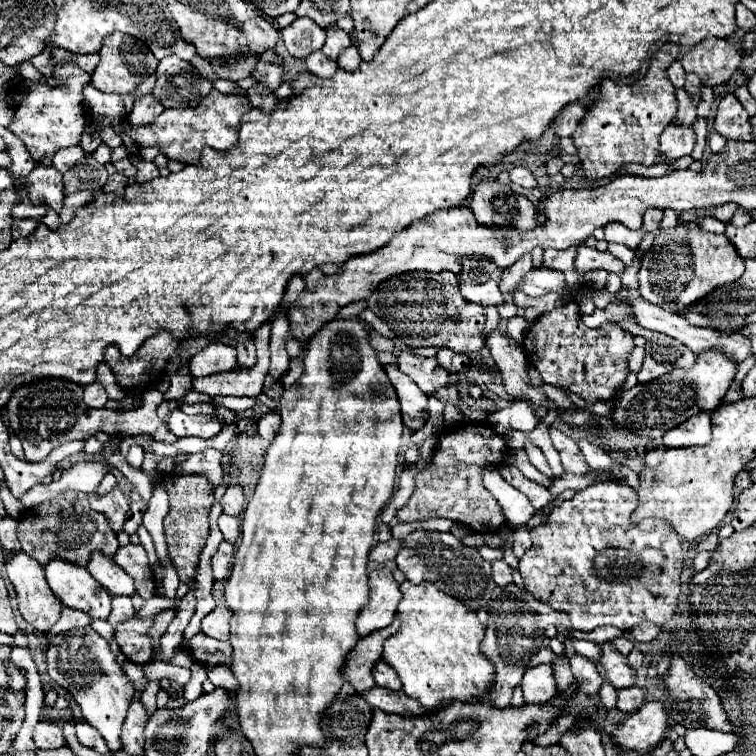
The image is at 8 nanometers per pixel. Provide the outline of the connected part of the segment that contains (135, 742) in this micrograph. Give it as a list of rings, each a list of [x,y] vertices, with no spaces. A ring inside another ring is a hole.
[[[135,699],[129,707],[127,719],[123,723],[123,745],[127,753],[141,755],[143,753],[143,731],[147,725],[147,713],[139,699]]]

